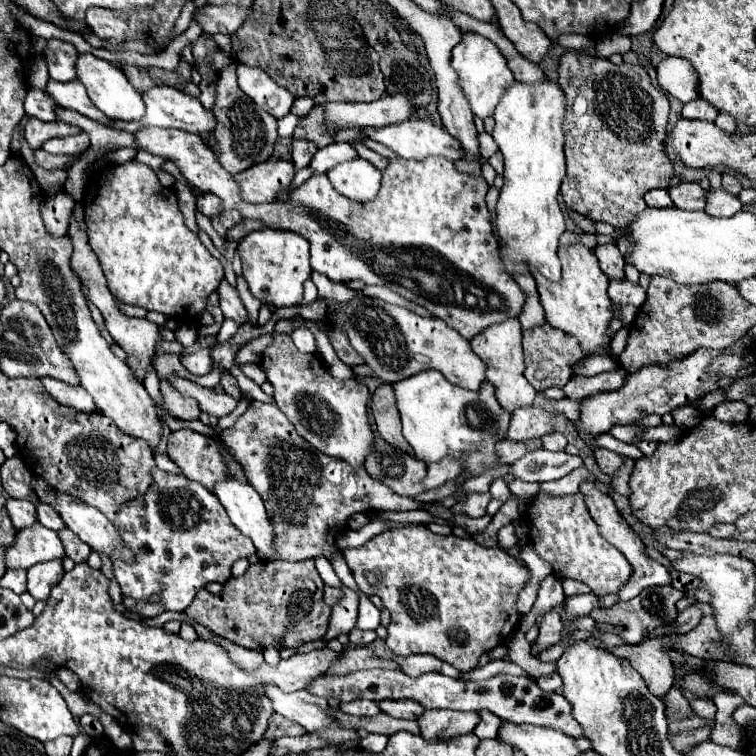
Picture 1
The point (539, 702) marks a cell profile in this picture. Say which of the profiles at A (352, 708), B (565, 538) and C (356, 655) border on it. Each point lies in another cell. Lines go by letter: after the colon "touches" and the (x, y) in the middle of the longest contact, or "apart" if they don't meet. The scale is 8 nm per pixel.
A: touches (359, 699)
B: apart
C: touches (362, 669)

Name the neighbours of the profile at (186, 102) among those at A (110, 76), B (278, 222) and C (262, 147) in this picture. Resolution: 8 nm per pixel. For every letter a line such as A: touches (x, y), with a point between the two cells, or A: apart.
A: touches (138, 120)
B: touches (168, 127)
C: touches (214, 120)

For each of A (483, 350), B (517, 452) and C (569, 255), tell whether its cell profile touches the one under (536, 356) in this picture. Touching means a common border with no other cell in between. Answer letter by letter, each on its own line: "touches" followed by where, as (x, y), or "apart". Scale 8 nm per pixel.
A: touches (524, 364)
B: apart
C: touches (570, 334)

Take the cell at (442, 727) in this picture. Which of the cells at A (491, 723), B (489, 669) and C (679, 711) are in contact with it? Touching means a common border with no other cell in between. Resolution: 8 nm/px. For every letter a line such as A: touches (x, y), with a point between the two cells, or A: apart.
A: touches (479, 721)
B: apart
C: apart

